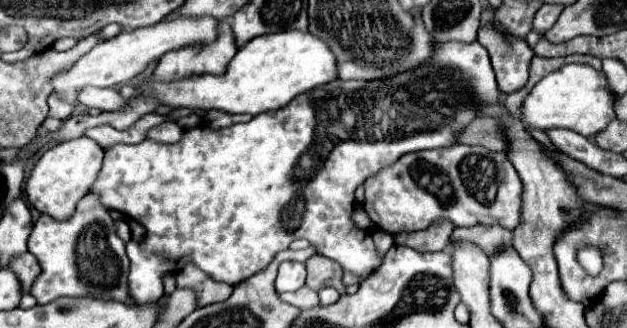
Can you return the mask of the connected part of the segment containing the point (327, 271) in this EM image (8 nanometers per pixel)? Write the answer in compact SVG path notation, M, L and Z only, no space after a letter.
M313 255L305 261L307 267L307 285L315 291L321 287L335 287L337 291L343 291L343 269L337 265L337 261L327 259L323 255Z

